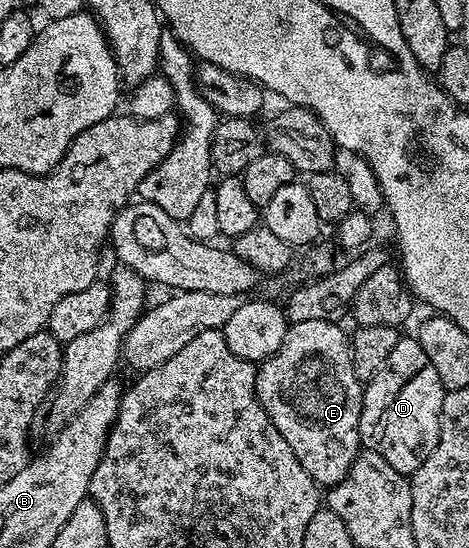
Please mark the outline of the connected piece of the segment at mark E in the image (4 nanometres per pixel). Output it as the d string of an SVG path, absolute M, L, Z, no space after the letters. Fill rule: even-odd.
M328 320L293 323L286 331L284 344L280 344L272 357L257 367L258 379L254 385L254 394L264 412L268 412L272 424L276 424L276 432L288 440L288 448L296 452L296 460L300 460L304 472L308 472L308 476L312 476L312 480L322 488L340 484L340 480L348 476L362 446L360 412L364 386L352 368L350 338L342 328L339 323Z

